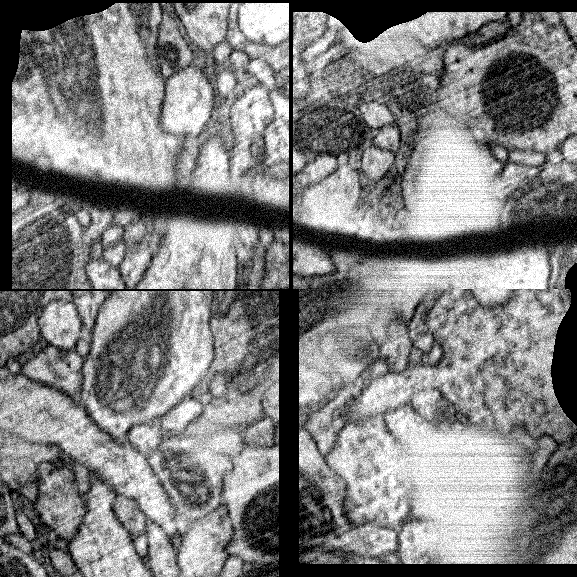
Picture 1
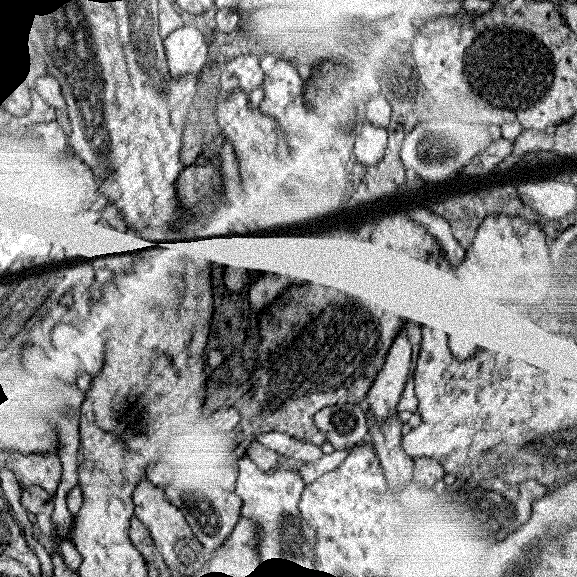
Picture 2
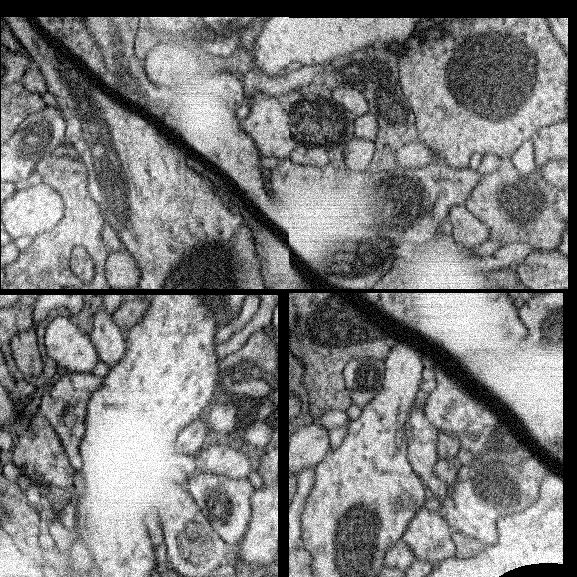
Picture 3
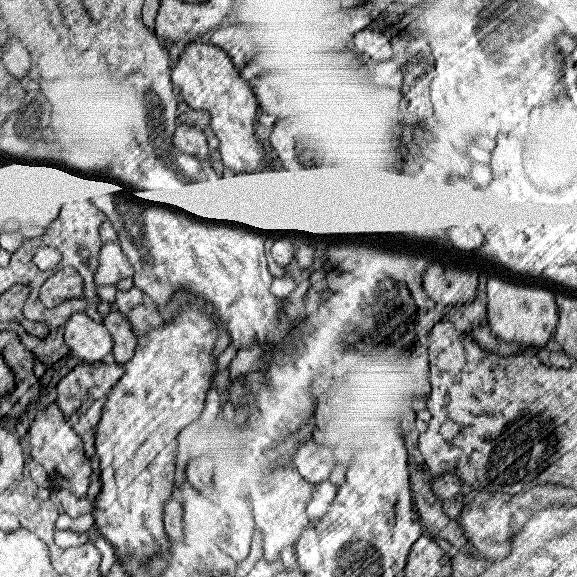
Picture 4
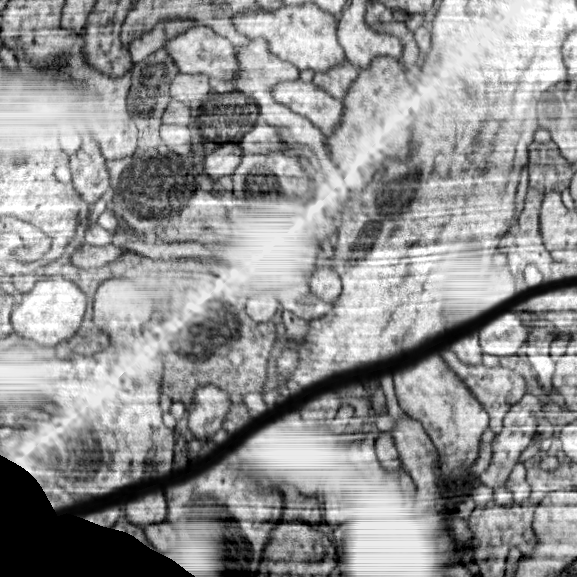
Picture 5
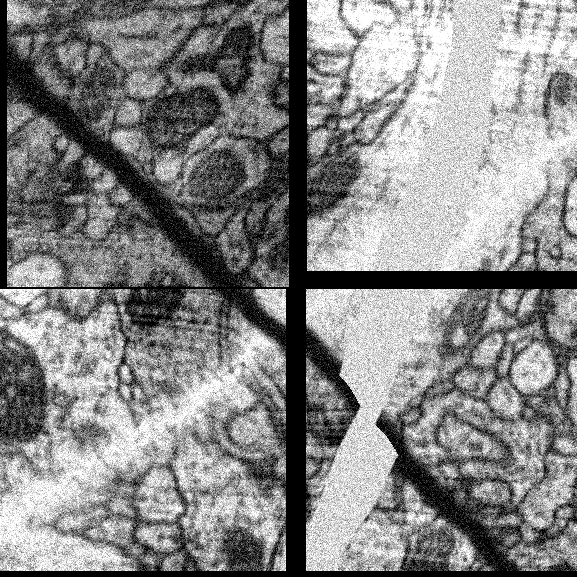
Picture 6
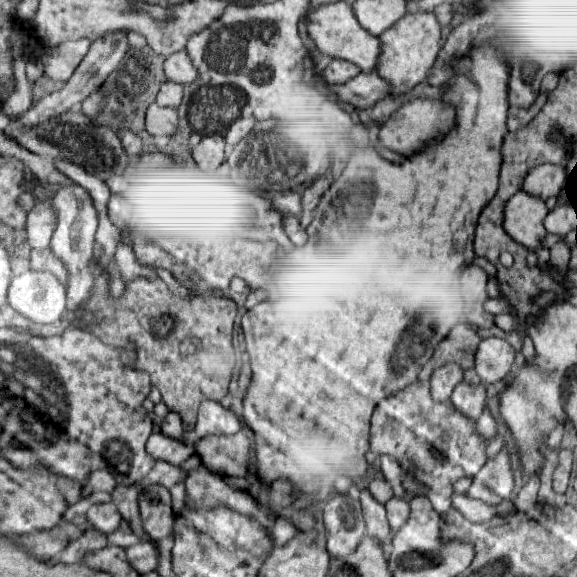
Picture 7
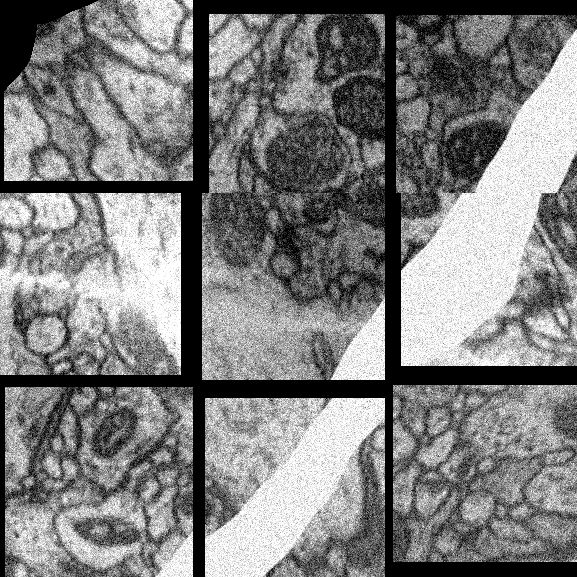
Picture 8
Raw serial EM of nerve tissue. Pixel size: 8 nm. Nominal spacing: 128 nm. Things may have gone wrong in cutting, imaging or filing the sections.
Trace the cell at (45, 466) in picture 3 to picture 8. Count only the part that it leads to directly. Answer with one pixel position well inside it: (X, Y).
(49, 462)

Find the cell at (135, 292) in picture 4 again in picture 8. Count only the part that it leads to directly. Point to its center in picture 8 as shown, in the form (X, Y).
(84, 326)

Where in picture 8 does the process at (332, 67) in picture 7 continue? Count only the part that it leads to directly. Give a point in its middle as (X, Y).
(243, 72)

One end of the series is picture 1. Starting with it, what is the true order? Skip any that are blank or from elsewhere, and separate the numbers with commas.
1, 2, 3, 4, 5, 6, 7, 8

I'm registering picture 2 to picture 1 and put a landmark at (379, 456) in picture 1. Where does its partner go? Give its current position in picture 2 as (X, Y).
(366, 509)

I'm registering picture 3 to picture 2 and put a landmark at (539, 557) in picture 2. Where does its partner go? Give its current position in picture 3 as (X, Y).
(549, 538)

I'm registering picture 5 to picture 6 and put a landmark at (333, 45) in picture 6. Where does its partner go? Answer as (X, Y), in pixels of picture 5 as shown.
(339, 67)

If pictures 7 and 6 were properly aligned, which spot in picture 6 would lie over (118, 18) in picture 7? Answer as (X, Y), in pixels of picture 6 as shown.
(66, 40)

